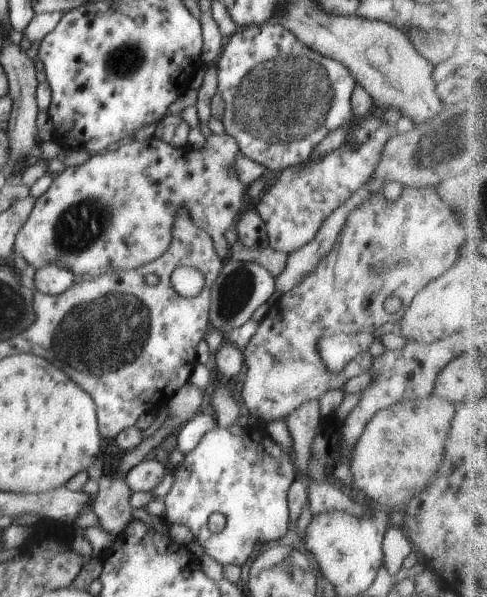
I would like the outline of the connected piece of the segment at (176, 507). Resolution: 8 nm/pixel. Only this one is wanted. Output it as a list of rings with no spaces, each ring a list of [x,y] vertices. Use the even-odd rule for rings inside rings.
[[[250,426],[246,428],[242,428],[242,431],[238,435],[234,435],[230,433],[227,429],[216,427],[216,429],[212,429],[212,431],[208,431],[202,439],[200,439],[200,443],[196,445],[196,449],[192,449],[190,453],[186,454],[184,457],[184,461],[180,463],[179,466],[174,468],[173,478],[174,483],[172,483],[172,488],[169,493],[164,498],[164,503],[166,506],[166,511],[164,511],[163,519],[169,524],[180,524],[185,525],[190,529],[192,535],[196,540],[200,542],[200,545],[204,547],[205,553],[210,555],[213,559],[218,561],[221,565],[244,565],[248,558],[251,557],[252,551],[256,546],[256,543],[264,541],[278,541],[281,537],[284,537],[286,533],[288,533],[288,493],[290,493],[290,486],[294,483],[296,475],[296,467],[293,460],[293,453],[283,453],[282,449],[278,446],[278,443],[272,439],[272,437],[268,435],[262,435],[258,431],[254,431]],[[212,513],[222,513],[226,518],[226,524],[224,529],[219,533],[210,532],[208,528],[208,517],[212,515]]]

